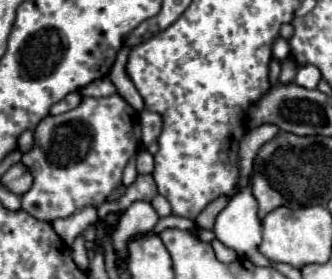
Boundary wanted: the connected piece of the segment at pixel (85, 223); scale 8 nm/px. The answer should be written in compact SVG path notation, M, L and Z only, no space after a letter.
M88 206L86 210L80 210L78 214L70 216L70 218L58 218L52 222L56 234L70 246L74 242L76 236L80 236L88 226L92 226L98 220L98 214L92 206Z

